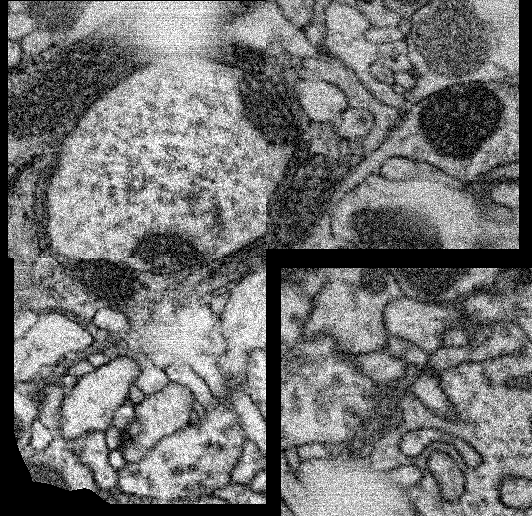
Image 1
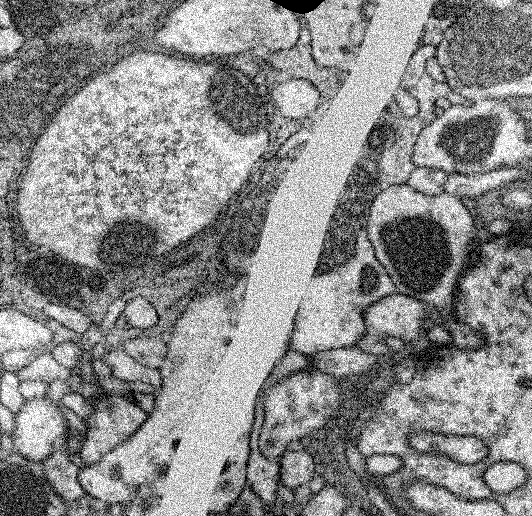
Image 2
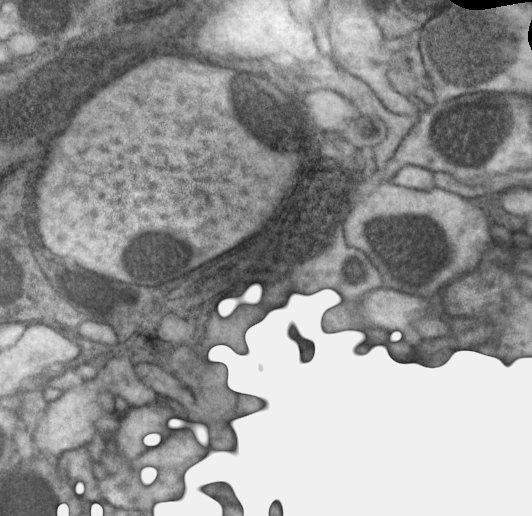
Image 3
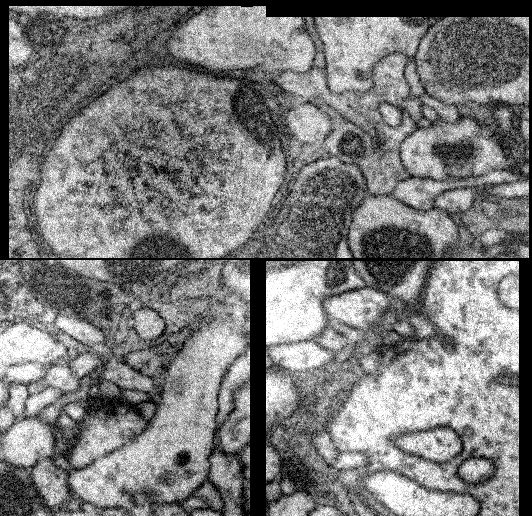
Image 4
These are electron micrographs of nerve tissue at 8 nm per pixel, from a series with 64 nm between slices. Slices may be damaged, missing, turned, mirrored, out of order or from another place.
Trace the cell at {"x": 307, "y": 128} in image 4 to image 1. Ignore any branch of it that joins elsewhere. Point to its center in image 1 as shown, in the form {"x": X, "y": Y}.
{"x": 321, "y": 101}

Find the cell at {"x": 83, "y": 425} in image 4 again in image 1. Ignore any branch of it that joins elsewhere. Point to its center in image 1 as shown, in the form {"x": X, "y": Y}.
{"x": 169, "y": 411}

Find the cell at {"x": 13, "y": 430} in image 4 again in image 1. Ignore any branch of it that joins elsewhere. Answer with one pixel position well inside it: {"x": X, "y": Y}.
{"x": 91, "y": 406}

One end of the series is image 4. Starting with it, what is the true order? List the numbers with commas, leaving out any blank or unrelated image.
4, 2, 3, 1

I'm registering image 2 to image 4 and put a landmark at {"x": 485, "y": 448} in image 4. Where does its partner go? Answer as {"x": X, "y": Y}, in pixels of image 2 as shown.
{"x": 511, "y": 451}

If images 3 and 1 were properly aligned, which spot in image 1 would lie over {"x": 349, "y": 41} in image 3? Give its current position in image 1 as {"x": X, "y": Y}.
{"x": 336, "y": 31}

